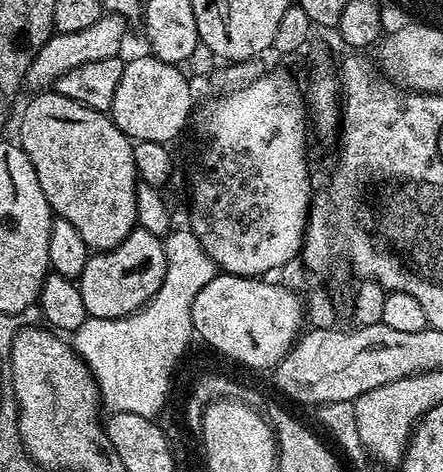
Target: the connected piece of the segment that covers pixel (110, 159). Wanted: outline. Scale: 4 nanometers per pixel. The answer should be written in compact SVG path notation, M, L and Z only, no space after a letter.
M37 92L33 99L25 106L25 111L21 114L21 139L19 145L31 160L35 172L39 176L39 188L43 188L43 196L47 196L47 204L56 217L67 220L67 224L75 224L75 232L83 236L83 240L90 248L90 251L100 252L110 250L119 245L138 225L136 212L136 188L139 181L137 169L135 168L135 156L133 155L133 142L113 123L112 117L108 113L96 110L90 106L79 104L67 96L56 92Z

